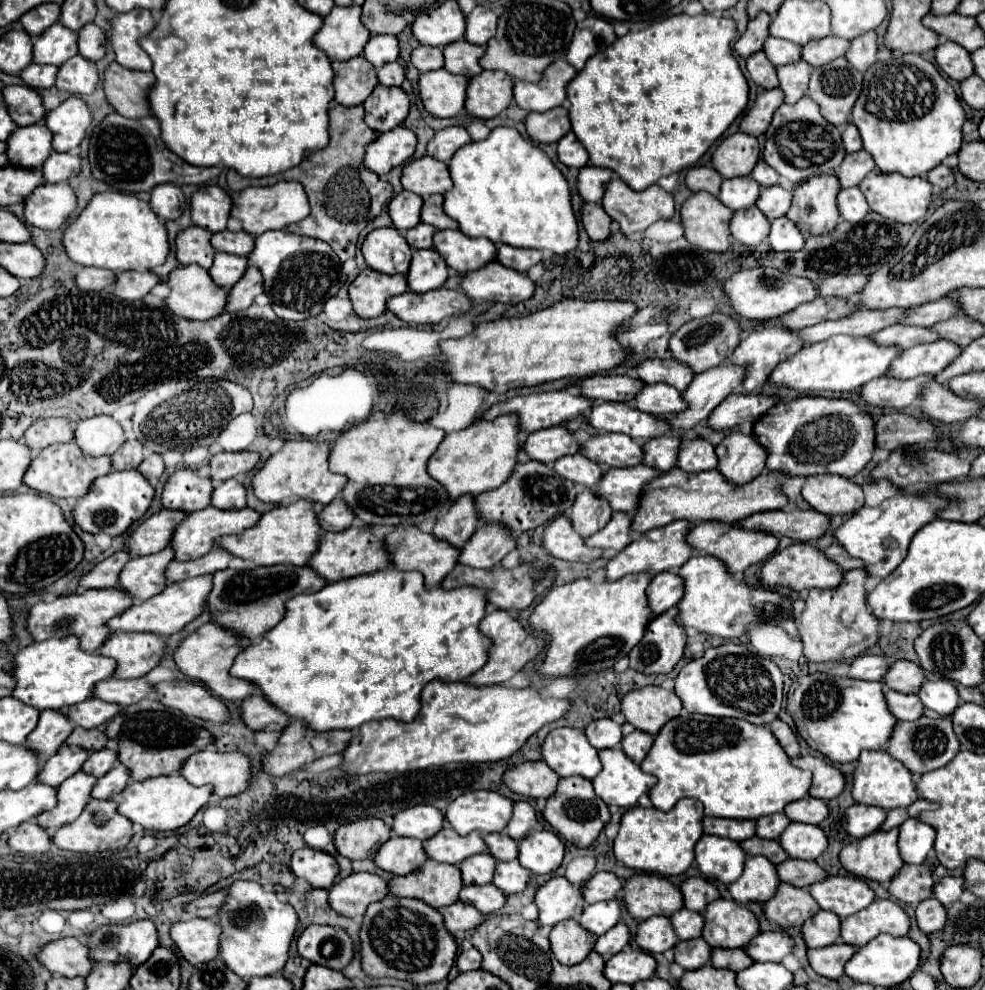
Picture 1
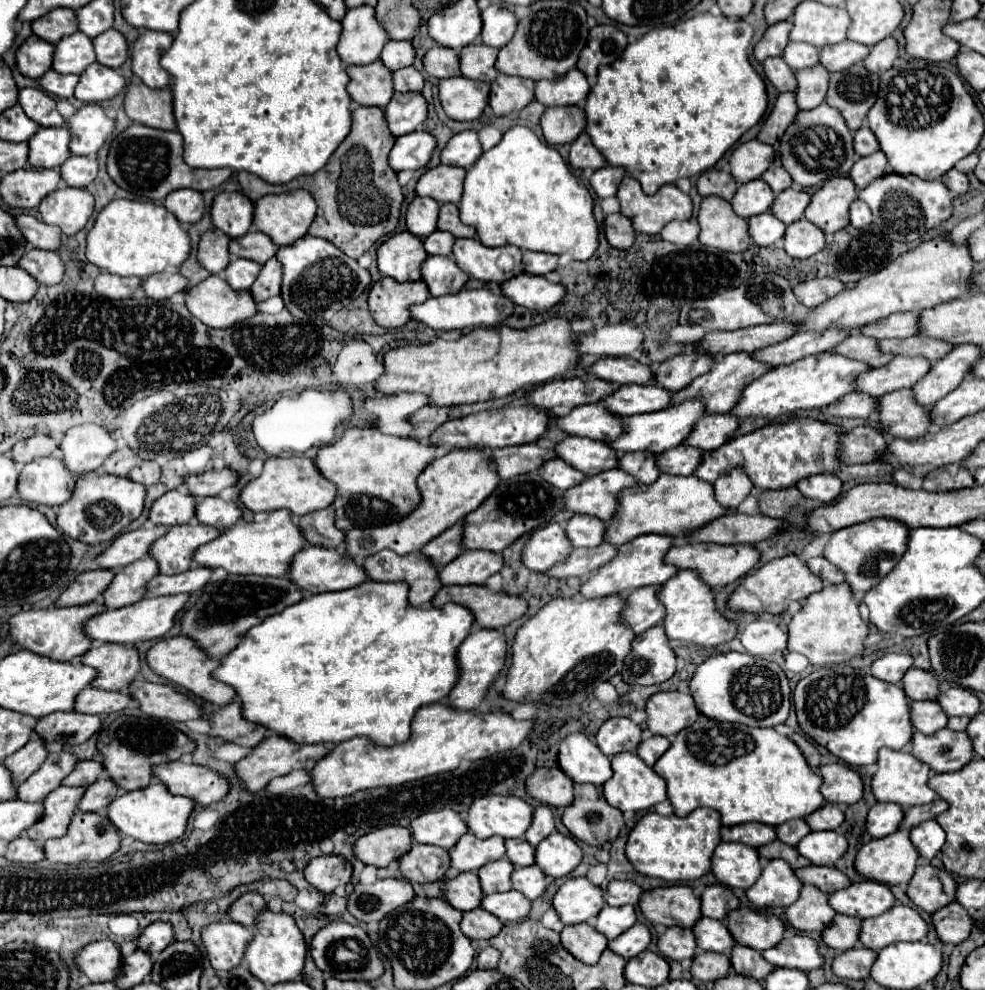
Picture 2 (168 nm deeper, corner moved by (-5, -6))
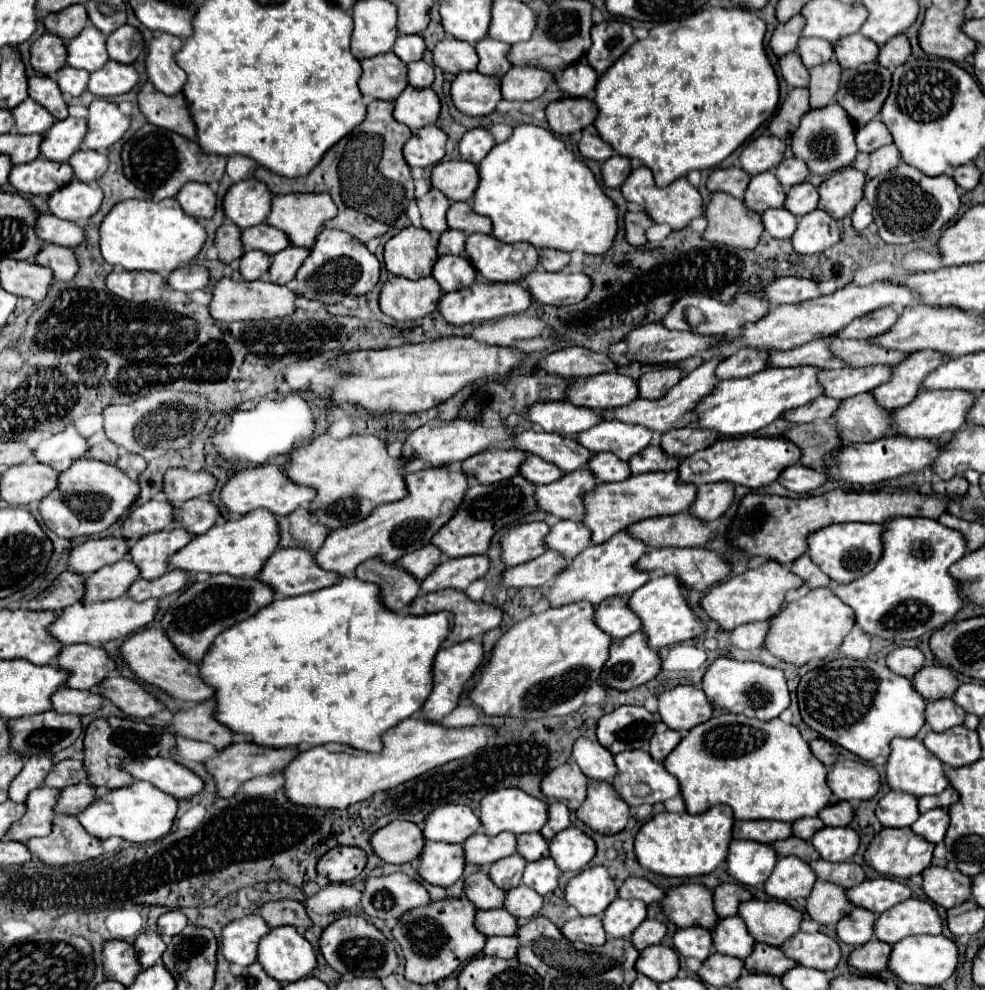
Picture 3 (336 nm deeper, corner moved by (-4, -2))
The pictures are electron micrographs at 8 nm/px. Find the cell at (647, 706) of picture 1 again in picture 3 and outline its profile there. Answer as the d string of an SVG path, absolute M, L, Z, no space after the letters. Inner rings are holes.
M677 685L659 697L659 715L669 729L689 731L695 725L707 721L713 713L713 705L707 695L693 685Z

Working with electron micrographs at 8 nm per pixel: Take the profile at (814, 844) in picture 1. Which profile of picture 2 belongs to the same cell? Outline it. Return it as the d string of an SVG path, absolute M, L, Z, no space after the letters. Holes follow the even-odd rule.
M812 831L796 847L814 865L834 865L848 849L844 835L836 831Z

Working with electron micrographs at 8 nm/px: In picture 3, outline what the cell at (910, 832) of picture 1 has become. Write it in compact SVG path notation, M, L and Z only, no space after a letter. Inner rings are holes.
M933 809L923 813L913 825L913 833L925 837L931 843L941 843L945 837L945 831L949 827L949 813L947 809Z

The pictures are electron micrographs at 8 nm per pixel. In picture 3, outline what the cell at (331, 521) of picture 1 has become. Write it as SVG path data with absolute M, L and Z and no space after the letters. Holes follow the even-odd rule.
M303 507L279 519L278 525L282 547L301 547L309 553L317 553L329 535L329 527L321 527L321 523L309 523L309 513Z

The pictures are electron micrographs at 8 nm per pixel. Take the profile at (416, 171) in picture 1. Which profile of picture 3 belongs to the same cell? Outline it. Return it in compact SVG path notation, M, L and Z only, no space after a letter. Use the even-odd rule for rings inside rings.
M441 161L433 167L431 181L451 201L469 201L479 185L479 171L469 161Z

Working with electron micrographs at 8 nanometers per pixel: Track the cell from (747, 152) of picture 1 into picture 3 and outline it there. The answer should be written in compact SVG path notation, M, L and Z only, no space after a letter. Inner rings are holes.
M761 135L753 139L741 153L741 169L745 169L749 175L759 175L763 171L769 171L777 167L785 157L785 141L773 135Z

